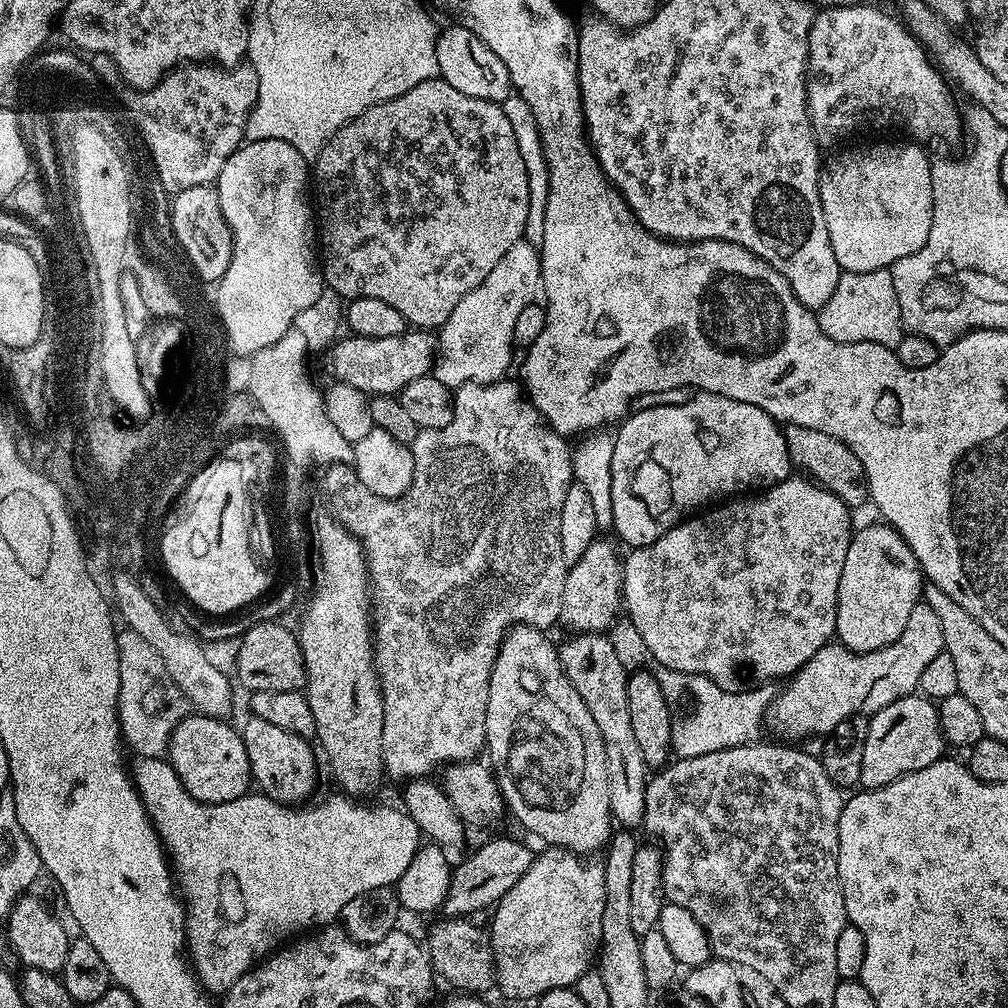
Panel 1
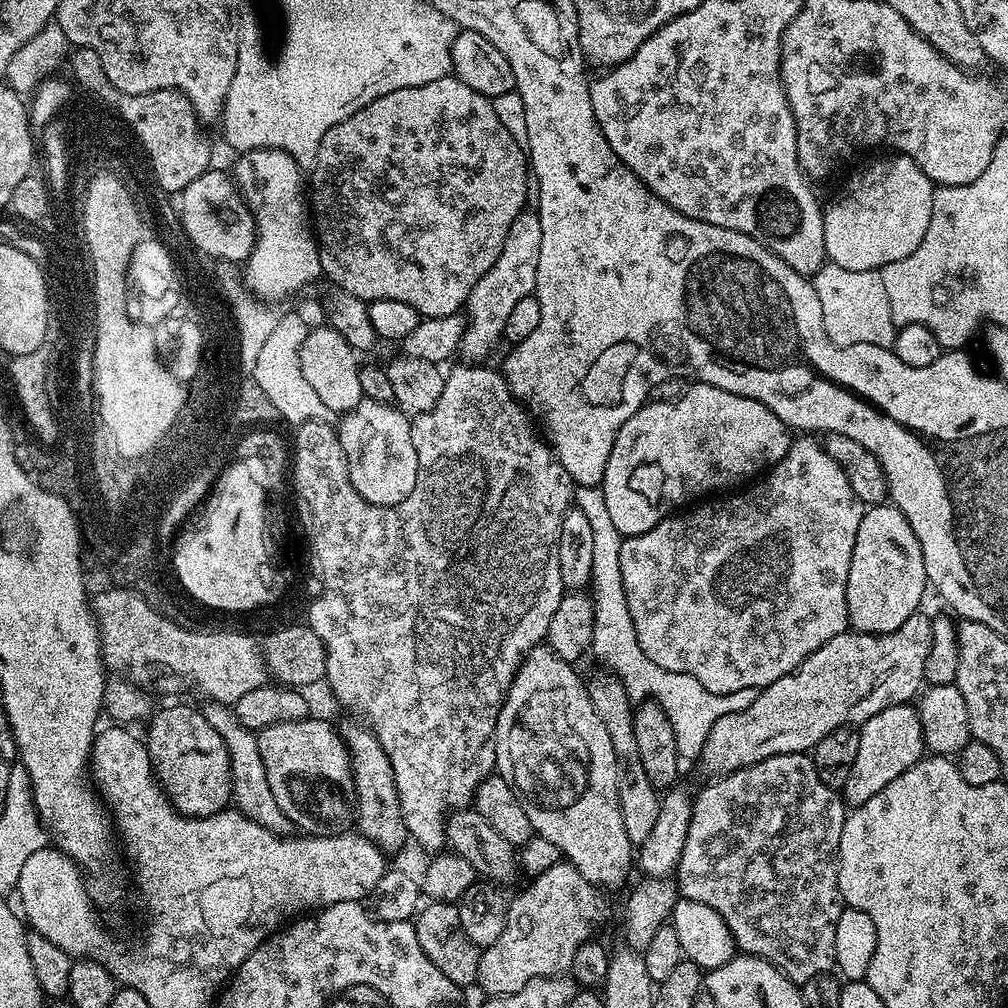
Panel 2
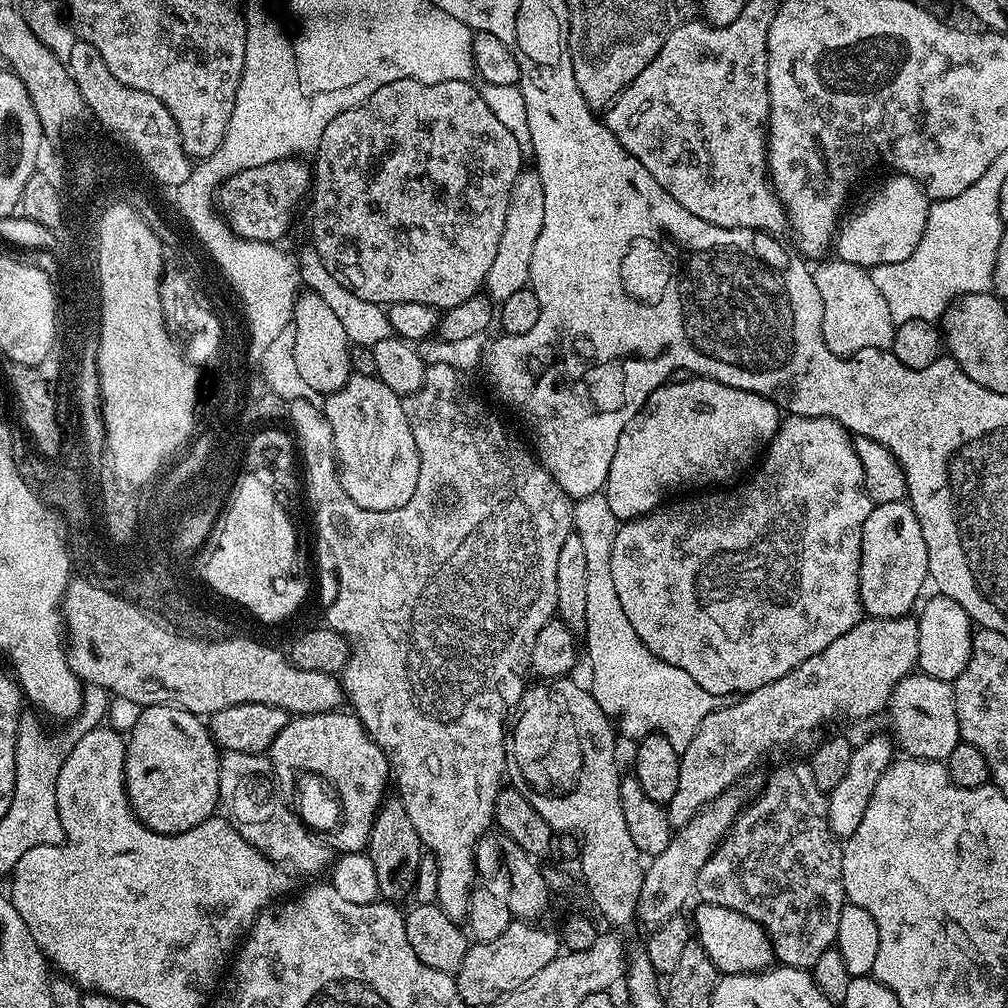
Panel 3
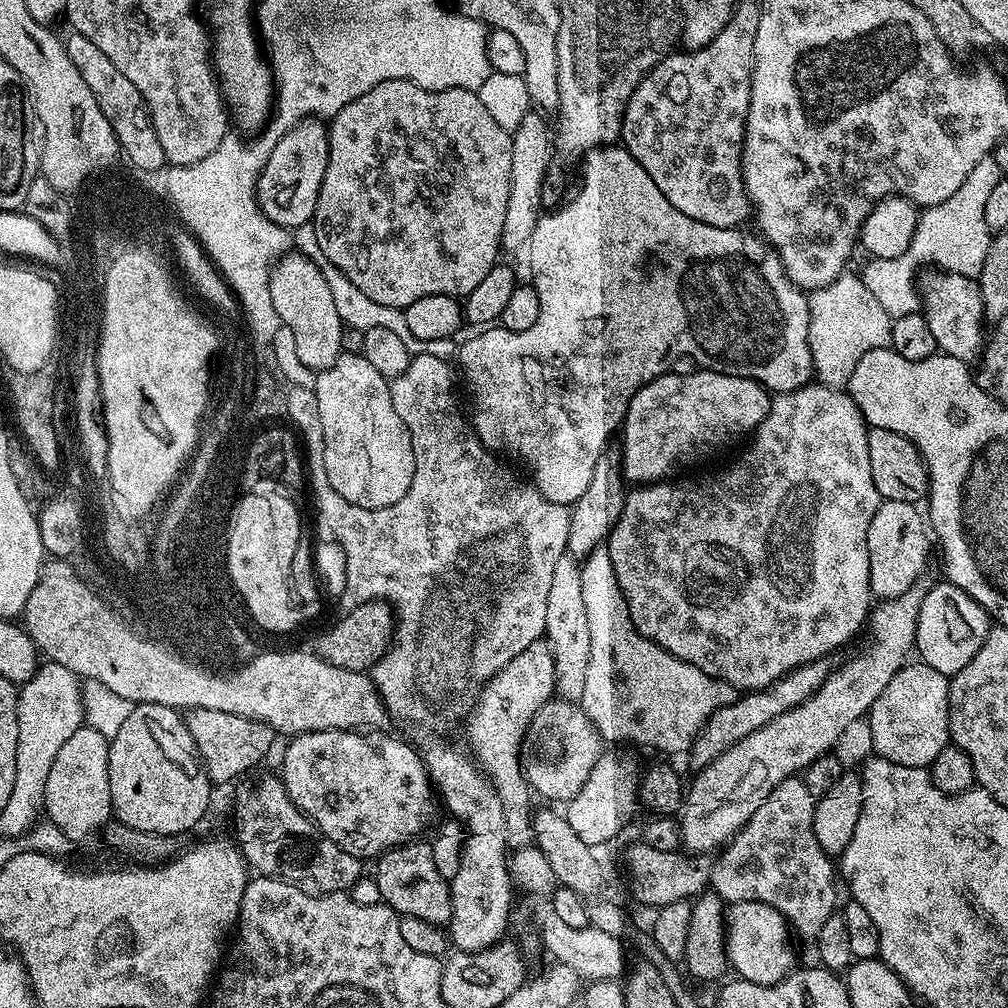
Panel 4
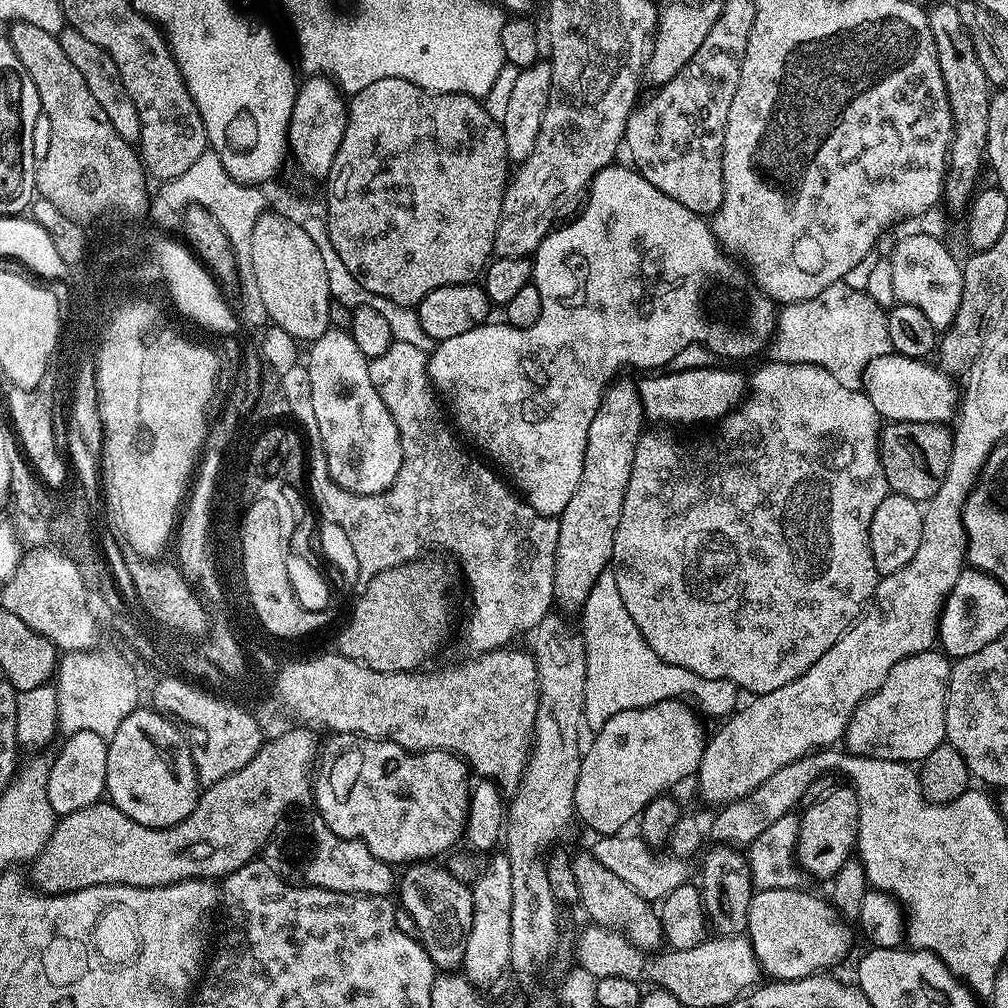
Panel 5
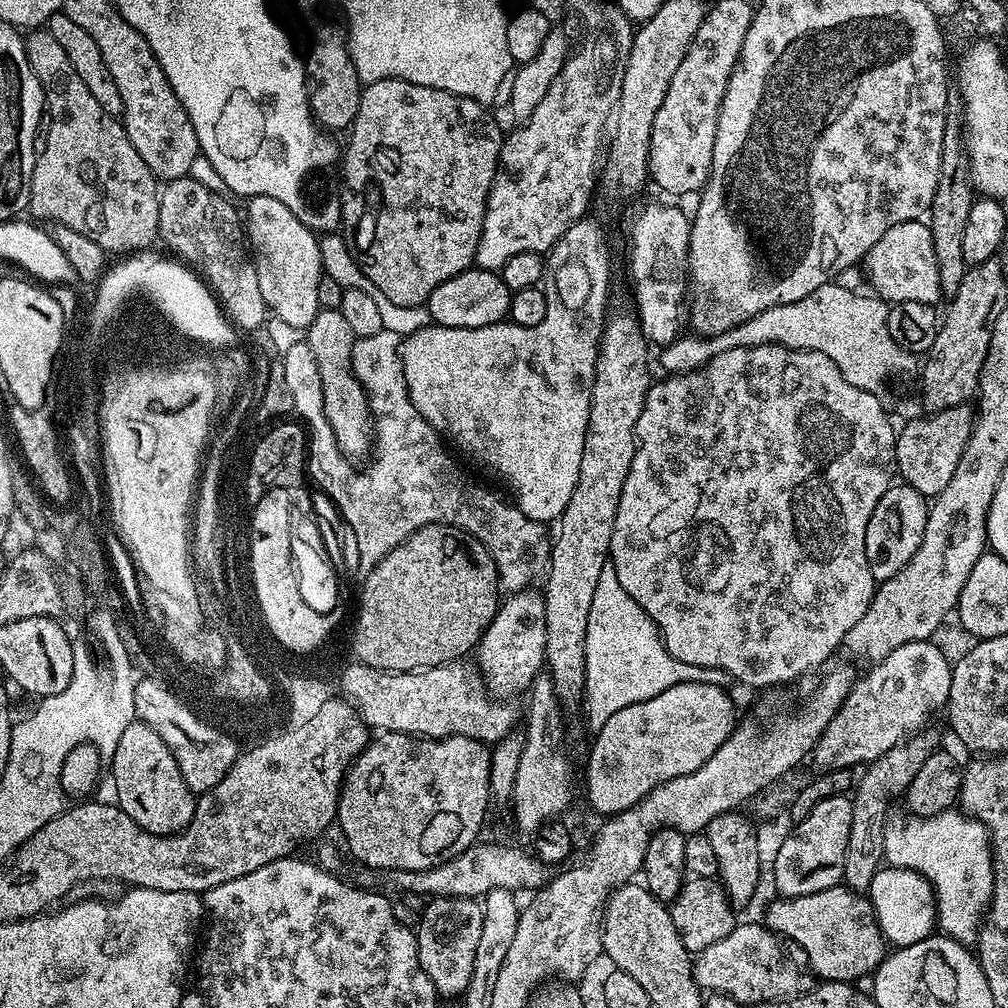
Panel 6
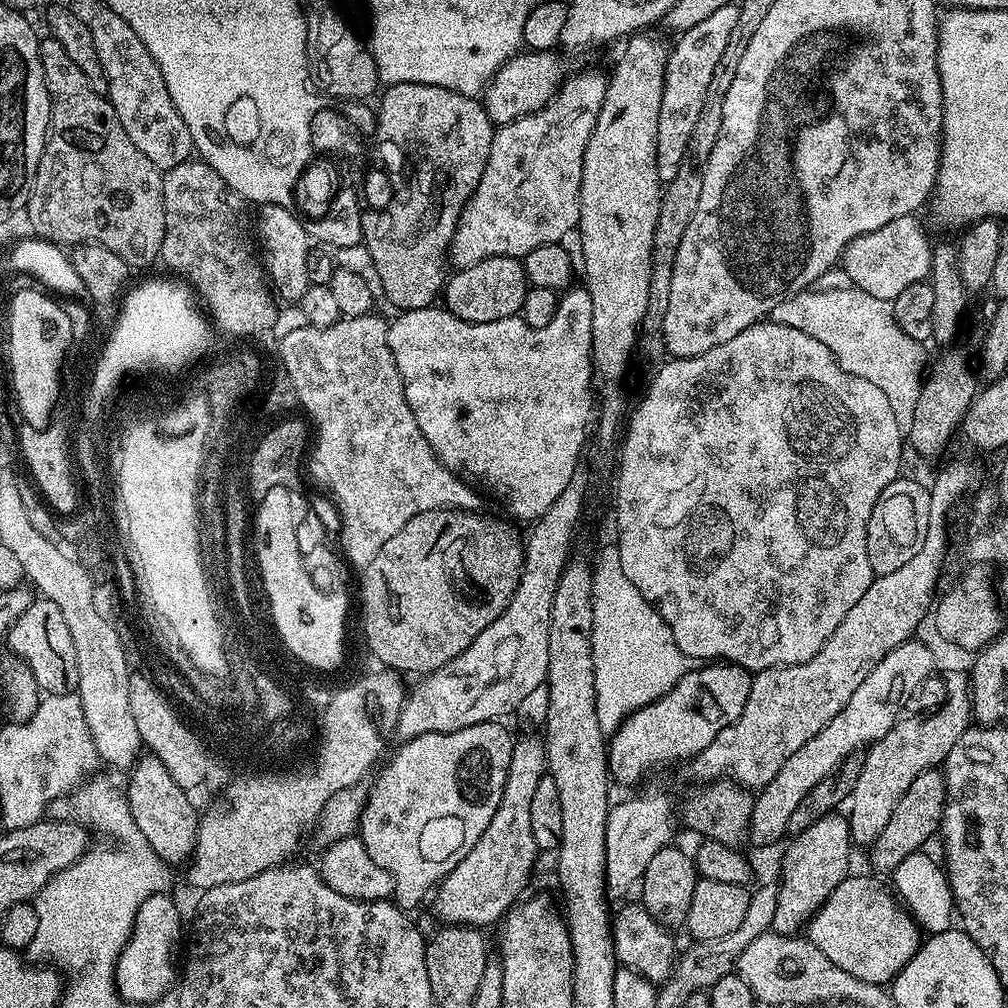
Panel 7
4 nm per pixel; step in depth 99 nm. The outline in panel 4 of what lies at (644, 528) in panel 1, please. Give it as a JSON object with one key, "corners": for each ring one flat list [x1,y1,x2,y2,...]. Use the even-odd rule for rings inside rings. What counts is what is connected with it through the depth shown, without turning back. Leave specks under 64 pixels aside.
{"corners":[[669,370,663,376,654,378,646,386,642,386,638,390,638,394,634,394,634,398,630,398,630,406,624,415,624,422,622,425,622,433,624,432,624,456,619,457,620,467,624,473,625,481,629,485,639,486,642,484,654,484,665,478,673,475,679,464,684,464,687,460,692,460,695,456,708,456,711,452,716,452,719,448,724,448,727,444,735,442,739,436,747,437,749,434,755,432,756,427,762,422,762,418,766,418,766,414,772,405,772,396,764,385,754,382,750,378,742,378,734,374,722,374,721,372,710,372,707,370,692,370,696,372,676,372,680,370]]}

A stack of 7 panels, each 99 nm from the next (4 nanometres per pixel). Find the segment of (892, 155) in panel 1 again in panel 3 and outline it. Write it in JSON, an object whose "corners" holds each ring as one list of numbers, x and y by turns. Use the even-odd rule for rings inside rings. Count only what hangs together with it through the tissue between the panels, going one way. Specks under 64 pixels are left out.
{"corners":[[899,174,889,177,853,216,843,217,834,241,834,252,839,259,871,270,874,266,902,262,914,254,922,230,926,230,930,201,916,180]]}

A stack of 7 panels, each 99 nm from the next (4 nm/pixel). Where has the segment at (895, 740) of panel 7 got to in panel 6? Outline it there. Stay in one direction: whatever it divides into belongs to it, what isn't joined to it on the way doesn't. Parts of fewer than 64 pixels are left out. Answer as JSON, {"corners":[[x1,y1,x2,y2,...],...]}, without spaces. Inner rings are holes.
{"corners":[[929,730,899,744,894,750,882,754,863,769,864,777,859,777,851,797,854,810,854,822,850,822,850,842,846,842,846,862,844,863,843,883,853,890,868,890,871,880,882,867,884,860,884,821,890,815,888,803,892,796,899,797,908,791,910,782,914,782,914,774,918,774,922,762,937,751,936,736]]}

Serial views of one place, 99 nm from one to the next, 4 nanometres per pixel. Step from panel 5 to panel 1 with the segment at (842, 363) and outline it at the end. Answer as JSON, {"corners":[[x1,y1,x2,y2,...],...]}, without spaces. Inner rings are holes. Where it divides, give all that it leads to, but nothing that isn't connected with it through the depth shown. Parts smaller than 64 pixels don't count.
{"corners":[[879,268,869,272,844,272,838,286,834,286,830,298,823,308,819,309,818,319,824,333,834,338,834,342,896,345,902,335,902,325,898,294,894,294,894,278,891,271]]}

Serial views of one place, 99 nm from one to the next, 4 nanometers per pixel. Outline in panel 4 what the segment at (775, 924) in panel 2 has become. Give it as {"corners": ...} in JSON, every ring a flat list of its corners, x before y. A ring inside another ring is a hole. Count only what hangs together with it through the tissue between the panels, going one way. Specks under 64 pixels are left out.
{"corners":[[799,775,783,780,775,790,754,810,754,814,741,826,739,832,728,840,726,847,715,857,710,881,711,891,716,892,729,905,738,902,766,902,766,906,774,906,784,915,791,931,797,937,808,942,815,941,818,930,826,926,826,922,837,911,836,880,838,884,838,868,833,857,818,846,818,838,814,838,814,810,817,797,806,790,806,782]]}

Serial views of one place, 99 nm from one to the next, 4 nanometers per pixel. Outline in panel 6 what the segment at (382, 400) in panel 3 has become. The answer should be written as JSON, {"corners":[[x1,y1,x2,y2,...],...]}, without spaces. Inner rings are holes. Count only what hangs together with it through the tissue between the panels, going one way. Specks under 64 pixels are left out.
{"corners":[[320,309,306,329,305,341,314,354,323,388,323,408,343,455,362,456,372,446,372,419,368,396,352,370,352,348,356,337,339,309]]}

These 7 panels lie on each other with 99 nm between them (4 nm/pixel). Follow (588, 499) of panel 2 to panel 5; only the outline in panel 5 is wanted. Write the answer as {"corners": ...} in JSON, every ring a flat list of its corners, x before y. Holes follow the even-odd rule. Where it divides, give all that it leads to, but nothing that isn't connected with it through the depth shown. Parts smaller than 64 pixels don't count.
{"corners":[[612,571,598,574,578,619,586,650,584,724,592,730,600,729,608,719,622,711,650,707,663,700,697,700,710,715,719,718,727,718,737,711,738,689,729,680,702,678,682,666,668,664,650,650,638,626,634,626,634,618,630,618,630,613,626,611]]}

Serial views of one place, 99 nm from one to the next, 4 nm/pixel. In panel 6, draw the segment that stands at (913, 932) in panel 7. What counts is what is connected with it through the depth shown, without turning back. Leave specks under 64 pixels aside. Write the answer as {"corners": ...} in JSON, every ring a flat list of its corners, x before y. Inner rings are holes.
{"corners":[[837,886,809,896,776,898,765,910,762,920,777,936,788,942,793,940,808,955,811,971,824,982,856,982,859,976,871,977,886,955,886,941,879,930,869,897,847,886]]}

